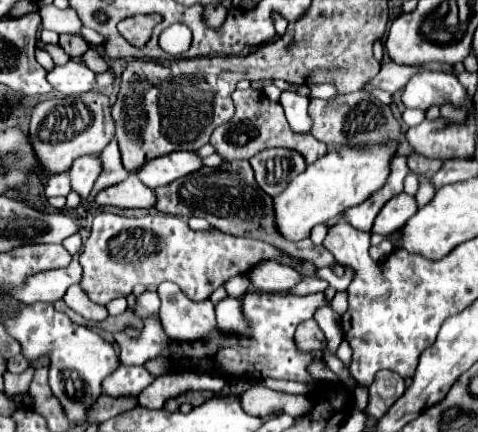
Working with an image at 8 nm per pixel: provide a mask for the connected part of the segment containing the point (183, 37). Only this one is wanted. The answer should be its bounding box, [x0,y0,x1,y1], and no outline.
[159,24,191,54]

